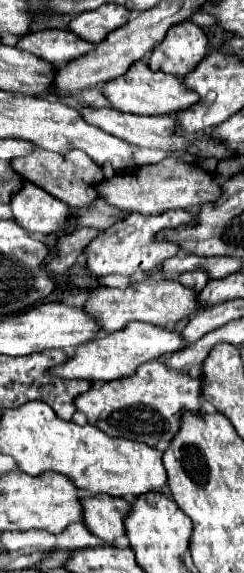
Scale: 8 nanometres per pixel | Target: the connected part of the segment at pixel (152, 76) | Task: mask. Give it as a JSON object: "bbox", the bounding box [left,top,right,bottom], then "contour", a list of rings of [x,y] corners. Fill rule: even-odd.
{"bbox":[103,61,199,115],"contour":[[[135,61],[123,77],[107,81],[103,85],[103,97],[113,109],[137,115],[169,115],[177,109],[187,109],[199,101],[199,95],[185,89],[185,85],[177,81],[177,77],[167,73],[155,73],[147,67],[145,61]]]}

